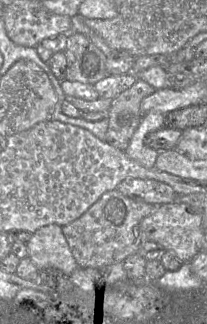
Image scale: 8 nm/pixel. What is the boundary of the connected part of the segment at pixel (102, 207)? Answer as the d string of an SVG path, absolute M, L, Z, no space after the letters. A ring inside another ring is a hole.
M117 189L104 193L81 217L62 227L78 266L100 270L137 253L142 243L140 223L156 207L144 201L135 201Z

